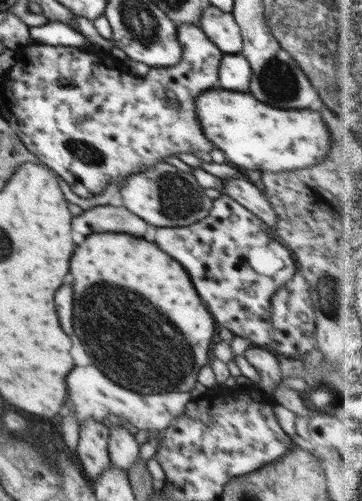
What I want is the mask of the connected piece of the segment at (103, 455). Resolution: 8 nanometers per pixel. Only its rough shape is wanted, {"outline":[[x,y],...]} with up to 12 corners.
{"outline":[[98,420],[79,427],[77,461],[96,481],[110,466],[110,427]]}

